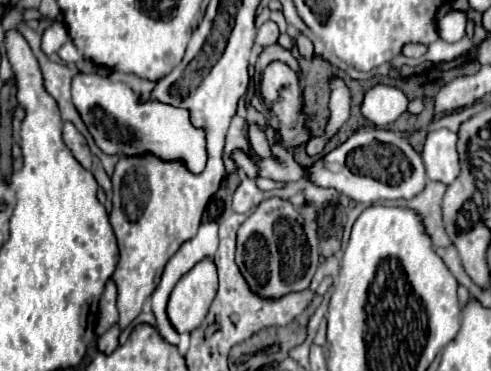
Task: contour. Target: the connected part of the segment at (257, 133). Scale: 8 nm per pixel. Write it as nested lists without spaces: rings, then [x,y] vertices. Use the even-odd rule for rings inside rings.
[[[250,125],[250,129],[248,129],[248,141],[250,141],[252,151],[254,151],[258,157],[262,157],[262,159],[272,157],[272,153],[270,153],[270,143],[268,143],[268,139],[266,139],[266,133],[260,131],[256,125]]]

